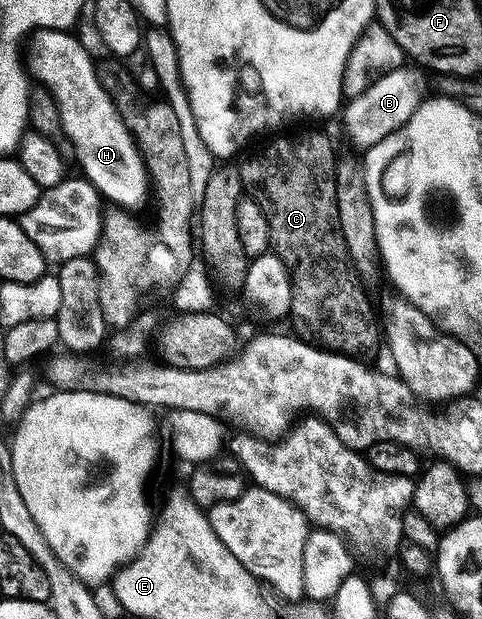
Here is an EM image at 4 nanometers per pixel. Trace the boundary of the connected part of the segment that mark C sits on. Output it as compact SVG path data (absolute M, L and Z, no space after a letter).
M298 133L295 137L278 137L270 141L259 153L254 153L246 162L238 165L243 190L264 211L268 219L270 249L290 272L292 303L290 313L303 321L312 332L318 333L317 340L331 351L358 355L380 341L380 321L376 309L370 306L370 297L358 278L356 262L350 257L340 231L340 215L336 211L336 183L334 182L334 145L322 133Z

